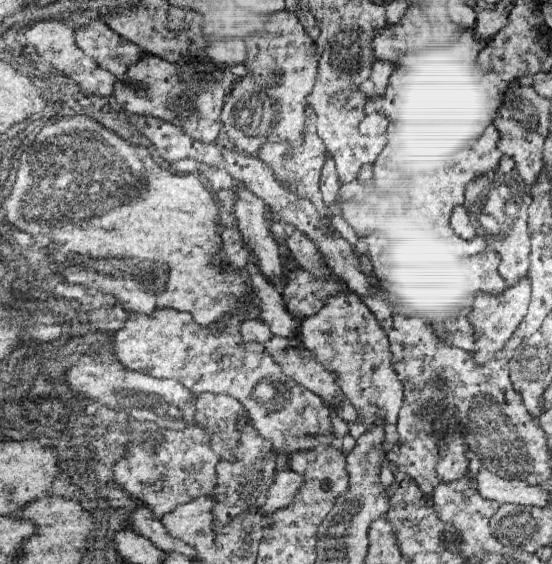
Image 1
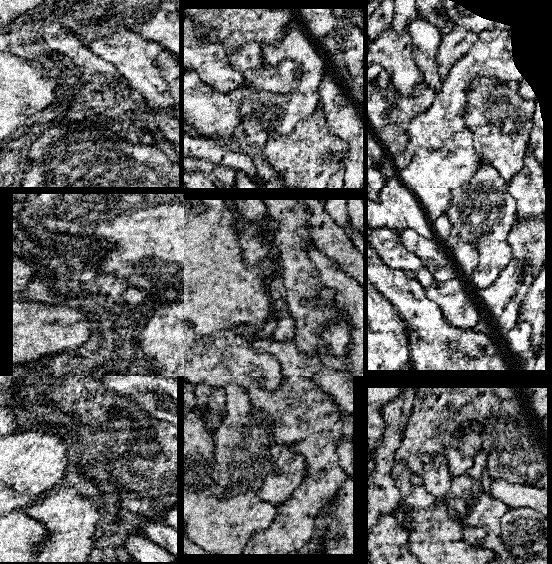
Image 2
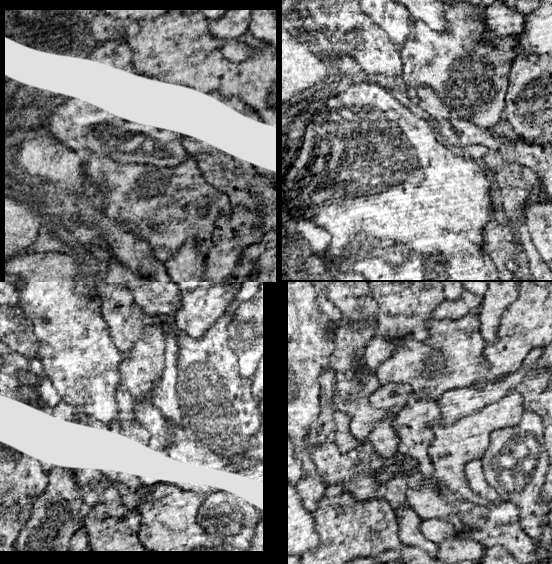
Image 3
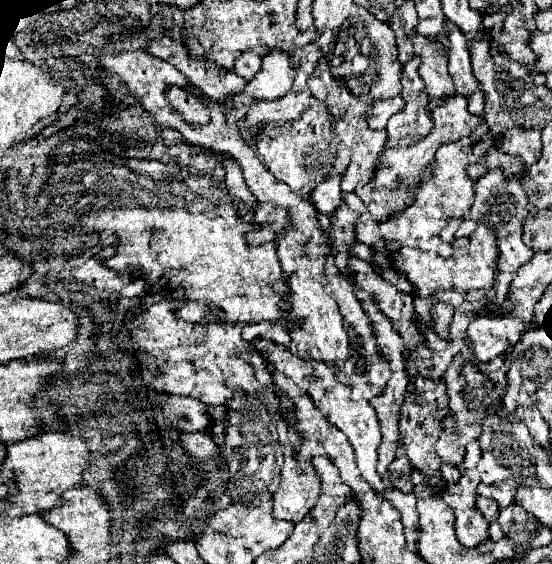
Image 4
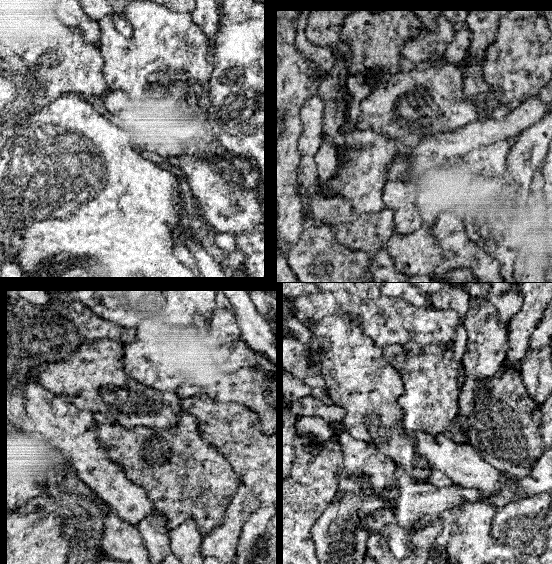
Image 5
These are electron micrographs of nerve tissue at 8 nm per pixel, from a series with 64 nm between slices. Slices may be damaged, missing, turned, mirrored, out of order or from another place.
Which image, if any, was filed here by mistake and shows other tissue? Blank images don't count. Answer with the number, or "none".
none

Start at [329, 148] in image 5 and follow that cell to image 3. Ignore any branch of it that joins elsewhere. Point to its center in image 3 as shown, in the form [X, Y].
[346, 443]

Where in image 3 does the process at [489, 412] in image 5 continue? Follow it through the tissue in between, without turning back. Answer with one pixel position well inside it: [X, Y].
[215, 398]

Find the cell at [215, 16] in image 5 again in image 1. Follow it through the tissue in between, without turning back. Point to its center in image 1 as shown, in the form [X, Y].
[233, 51]

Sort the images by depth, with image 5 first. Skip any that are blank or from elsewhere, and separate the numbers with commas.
5, 3, 1, 2, 4

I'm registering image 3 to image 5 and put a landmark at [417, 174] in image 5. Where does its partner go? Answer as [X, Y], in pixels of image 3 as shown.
[435, 426]

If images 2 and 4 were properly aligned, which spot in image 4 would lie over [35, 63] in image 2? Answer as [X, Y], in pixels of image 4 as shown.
[32, 69]

